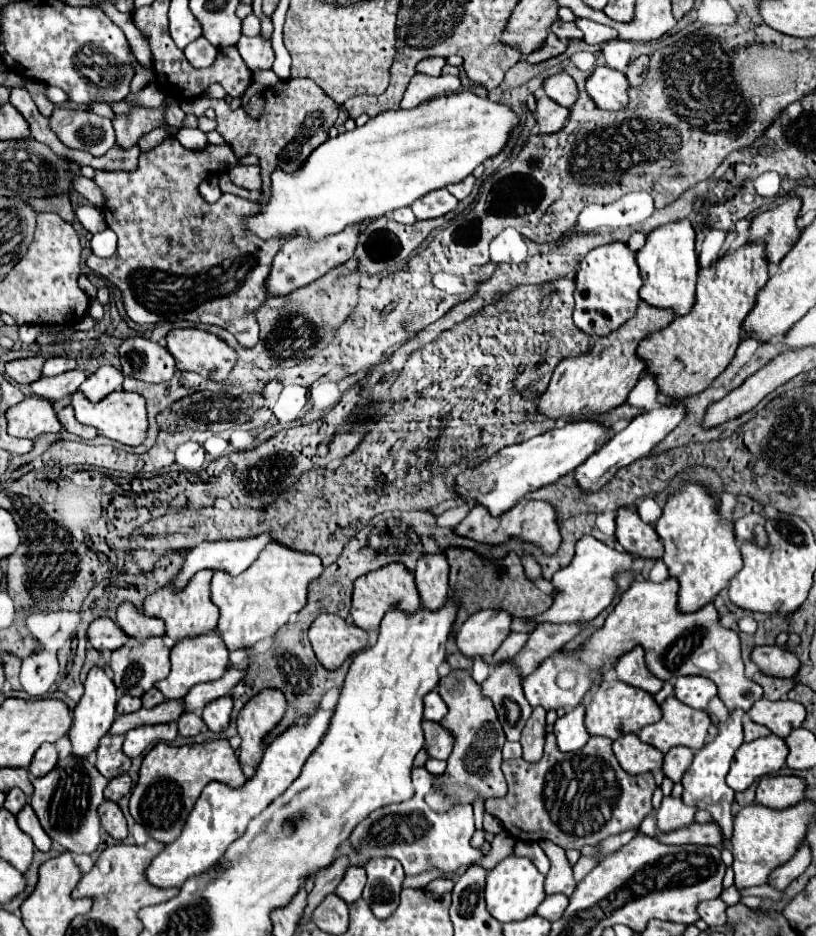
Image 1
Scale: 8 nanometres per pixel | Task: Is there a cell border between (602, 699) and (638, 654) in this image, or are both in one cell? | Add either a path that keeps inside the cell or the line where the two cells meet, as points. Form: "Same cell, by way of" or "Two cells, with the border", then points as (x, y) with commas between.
Two cells, with the border (614, 668), (617, 673), (617, 679), (654, 696)

